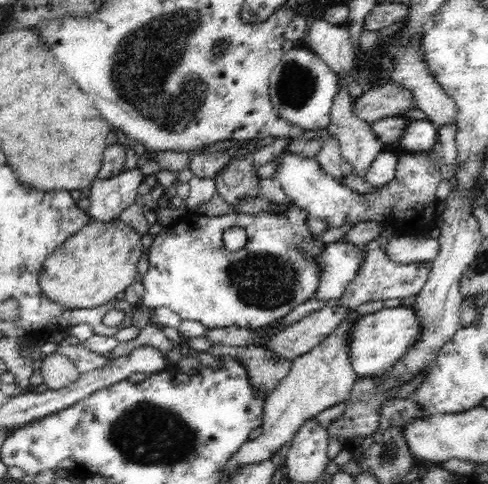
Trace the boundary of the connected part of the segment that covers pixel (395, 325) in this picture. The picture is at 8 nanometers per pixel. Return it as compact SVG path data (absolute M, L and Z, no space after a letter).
M413 306L384 307L374 313L358 316L349 334L349 358L356 375L360 378L379 376L394 367L412 347L419 336L419 317Z

